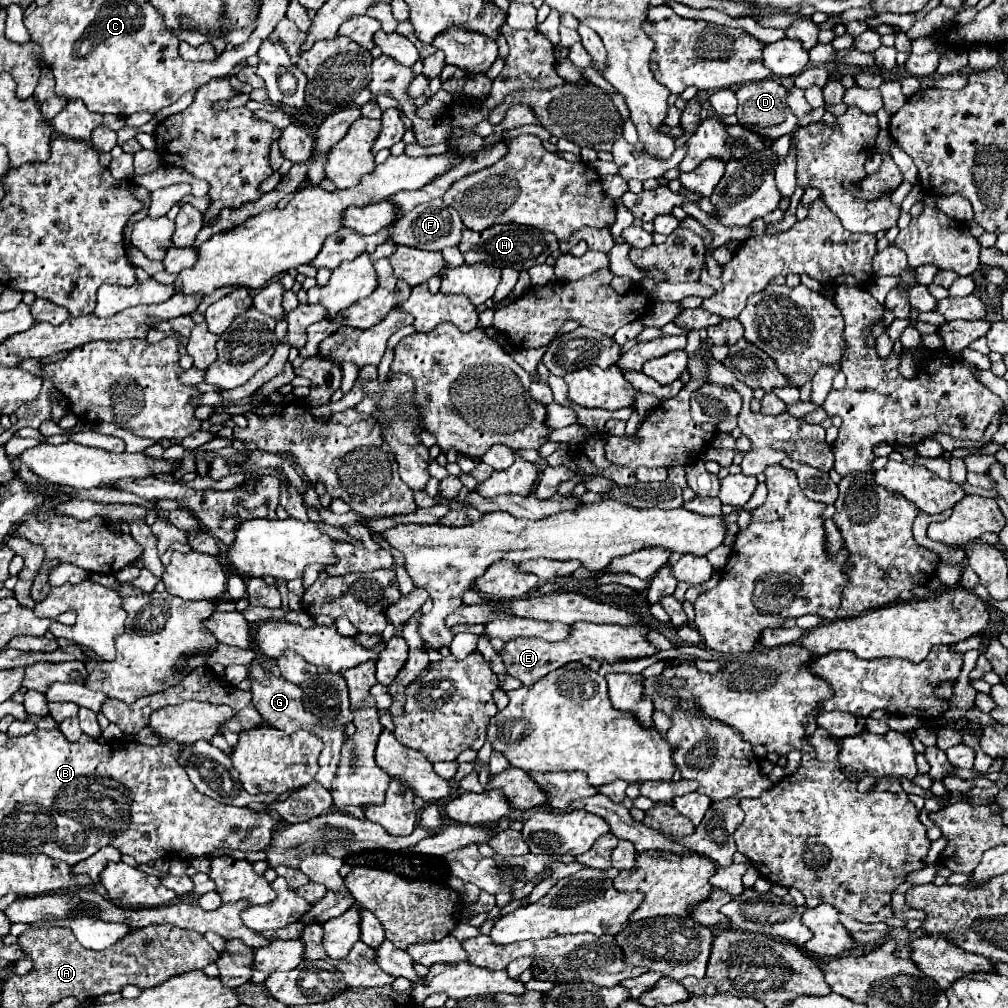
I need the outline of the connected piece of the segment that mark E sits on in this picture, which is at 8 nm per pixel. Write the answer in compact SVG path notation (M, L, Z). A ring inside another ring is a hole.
M575 622L571 624L571 632L565 640L559 642L545 642L541 638L513 638L505 642L503 652L499 654L509 676L521 680L525 686L533 684L541 676L557 670L559 666L583 658L595 658L599 662L617 662L629 658L643 658L653 656L657 648L647 642L645 628L617 628L613 624L591 624L591 622Z

